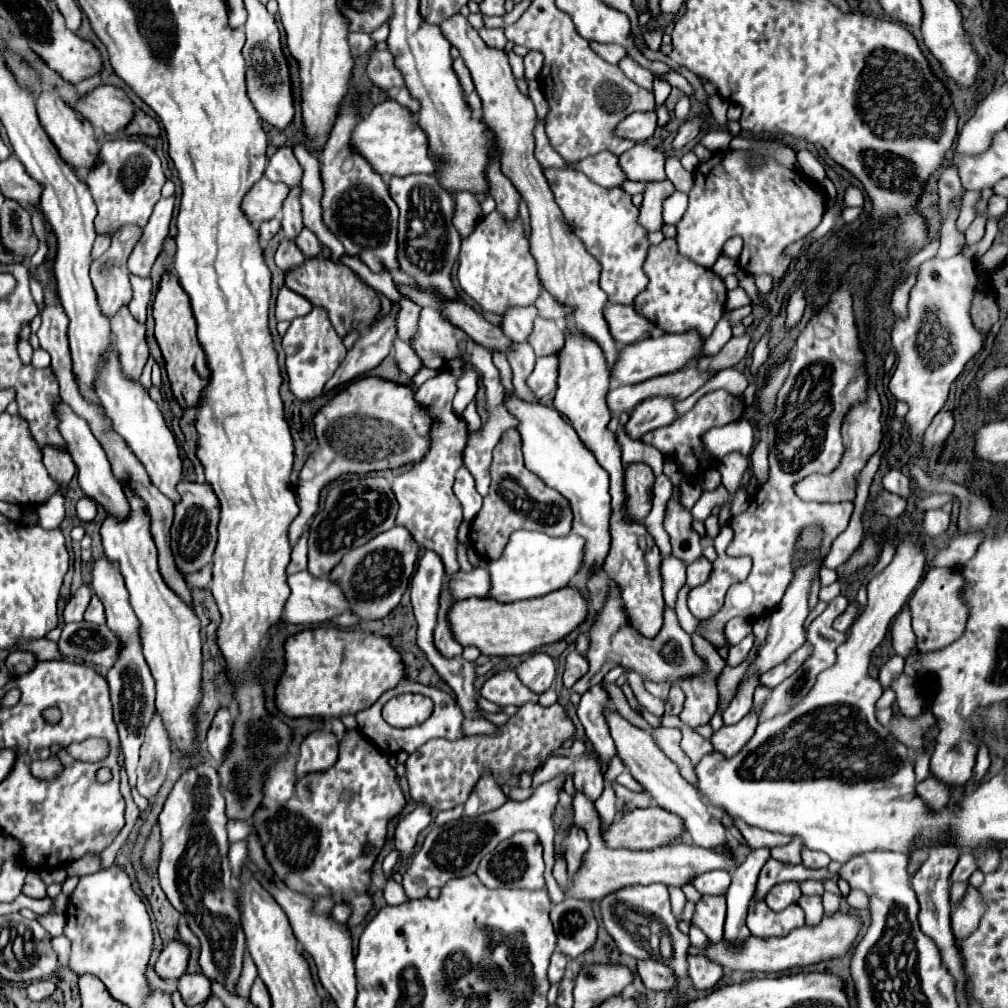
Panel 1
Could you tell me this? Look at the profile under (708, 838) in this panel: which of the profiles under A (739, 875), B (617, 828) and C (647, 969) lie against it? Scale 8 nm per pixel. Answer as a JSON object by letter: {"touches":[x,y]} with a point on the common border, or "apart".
{"A":"apart","B":{"touches":[673,814]},"C":"apart"}

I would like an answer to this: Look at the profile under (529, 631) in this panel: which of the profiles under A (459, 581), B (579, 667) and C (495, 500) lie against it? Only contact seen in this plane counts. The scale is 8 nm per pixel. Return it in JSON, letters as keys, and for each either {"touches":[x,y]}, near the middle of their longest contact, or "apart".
{"A":{"touches":[471,597]},"B":"apart","C":"apart"}

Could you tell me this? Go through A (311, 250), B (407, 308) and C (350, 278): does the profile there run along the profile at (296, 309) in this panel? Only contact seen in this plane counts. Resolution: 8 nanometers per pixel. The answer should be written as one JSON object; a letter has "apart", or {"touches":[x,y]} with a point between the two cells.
{"A":"apart","B":"apart","C":{"touches":[299,294]}}

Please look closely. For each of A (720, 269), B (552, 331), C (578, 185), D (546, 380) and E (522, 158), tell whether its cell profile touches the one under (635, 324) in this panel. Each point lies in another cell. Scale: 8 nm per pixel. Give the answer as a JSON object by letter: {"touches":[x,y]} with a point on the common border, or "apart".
{"A":"apart","B":"apart","C":{"touches":[619,303]},"D":"apart","E":{"touches":[607,326]}}

